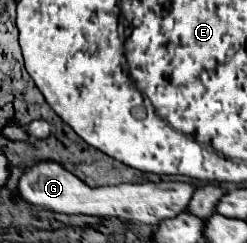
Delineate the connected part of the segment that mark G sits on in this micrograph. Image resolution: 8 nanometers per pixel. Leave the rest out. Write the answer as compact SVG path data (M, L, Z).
M38 161L30 165L20 181L18 181L18 195L30 203L32 207L42 207L52 213L64 213L64 215L100 215L100 217L120 217L134 223L148 223L156 225L168 217L180 215L192 195L194 185L184 181L158 181L158 183L124 183L116 187L88 187L84 181L80 181L76 175L72 175L64 165L58 161Z

